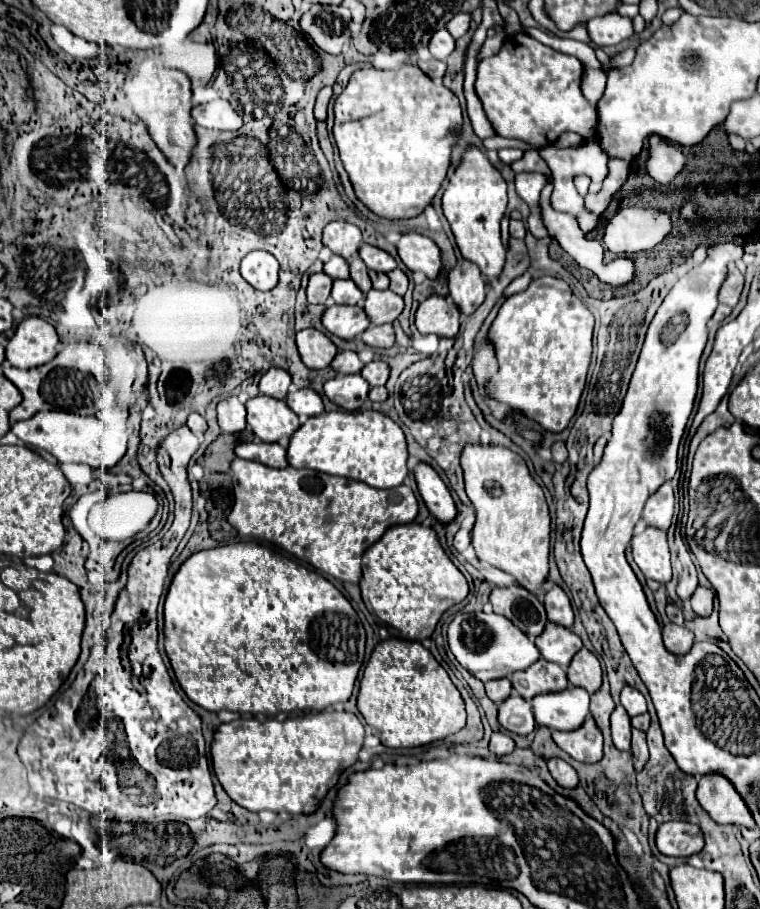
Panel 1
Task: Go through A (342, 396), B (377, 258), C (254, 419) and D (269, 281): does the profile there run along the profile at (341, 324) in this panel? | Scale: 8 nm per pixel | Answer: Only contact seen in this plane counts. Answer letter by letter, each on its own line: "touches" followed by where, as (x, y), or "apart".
A: apart
B: apart
C: apart
D: apart

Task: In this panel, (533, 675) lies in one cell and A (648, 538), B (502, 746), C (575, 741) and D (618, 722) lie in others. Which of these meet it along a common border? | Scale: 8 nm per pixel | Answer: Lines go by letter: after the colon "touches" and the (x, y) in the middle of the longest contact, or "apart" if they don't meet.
A: apart
B: apart
C: apart
D: apart

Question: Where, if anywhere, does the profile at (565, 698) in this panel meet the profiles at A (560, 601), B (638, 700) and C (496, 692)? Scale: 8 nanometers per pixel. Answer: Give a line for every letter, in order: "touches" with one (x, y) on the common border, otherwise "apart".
A: apart
B: apart
C: apart

